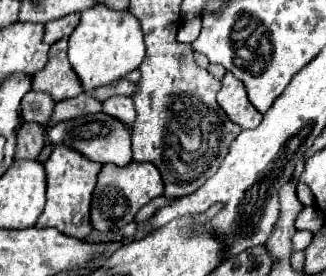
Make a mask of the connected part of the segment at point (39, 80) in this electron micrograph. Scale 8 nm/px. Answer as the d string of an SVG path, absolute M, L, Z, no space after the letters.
M62 38L56 44L52 44L46 66L40 72L36 72L32 78L32 90L48 92L56 102L74 98L84 90L78 74L72 70L68 62L66 48L68 48L68 38Z

